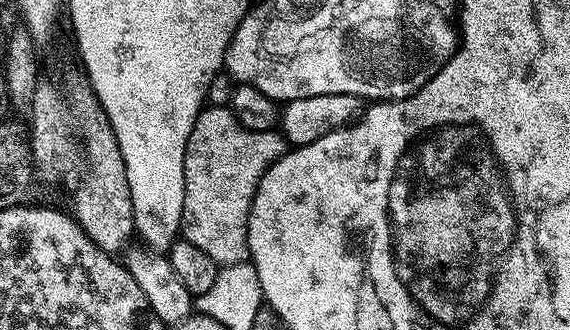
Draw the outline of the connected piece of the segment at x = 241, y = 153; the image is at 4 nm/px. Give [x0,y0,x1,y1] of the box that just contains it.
[181,107,288,266]

